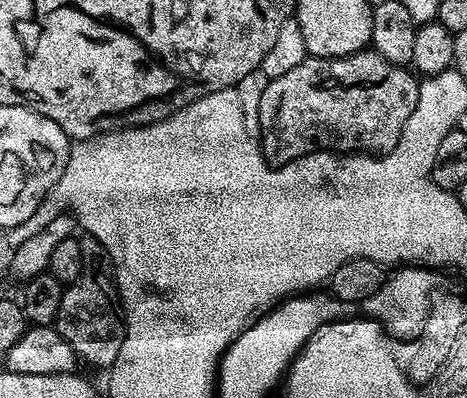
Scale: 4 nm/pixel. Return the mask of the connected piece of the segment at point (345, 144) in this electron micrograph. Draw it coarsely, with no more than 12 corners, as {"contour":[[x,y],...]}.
{"contour":[[371,50],[268,81],[258,143],[392,152],[420,80]]}

